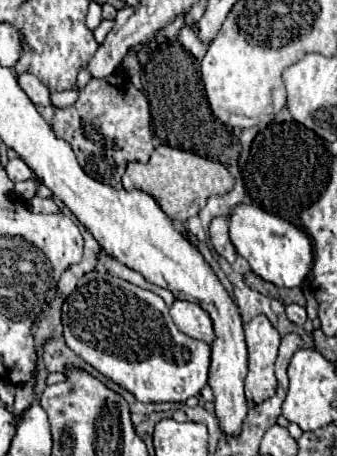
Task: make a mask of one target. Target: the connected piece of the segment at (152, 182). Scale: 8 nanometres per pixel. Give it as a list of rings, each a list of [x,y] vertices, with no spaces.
[[[167,144],[157,146],[149,162],[127,164],[127,172],[123,174],[125,190],[137,188],[151,194],[159,202],[159,206],[167,212],[167,216],[177,224],[183,224],[187,218],[195,216],[205,206],[209,196],[227,194],[233,188],[233,184],[235,180],[231,172],[221,162],[215,162],[179,148],[171,148]]]

